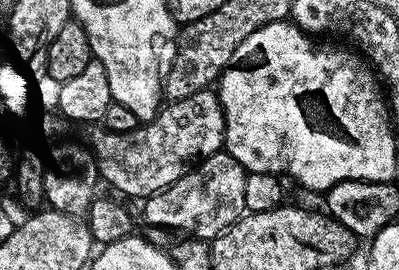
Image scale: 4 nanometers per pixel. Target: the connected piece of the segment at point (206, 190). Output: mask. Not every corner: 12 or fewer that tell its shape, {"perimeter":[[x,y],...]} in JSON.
{"perimeter":[[226,150],[143,201],[144,220],[211,242],[245,215]]}

